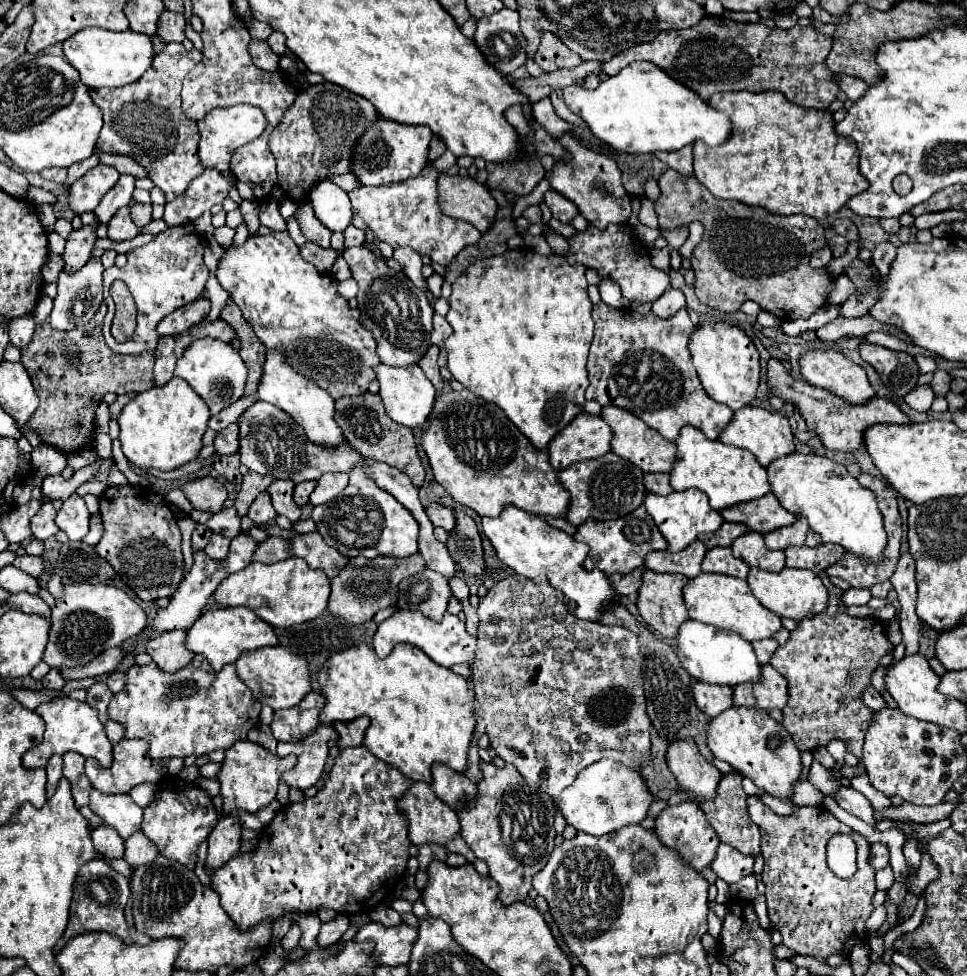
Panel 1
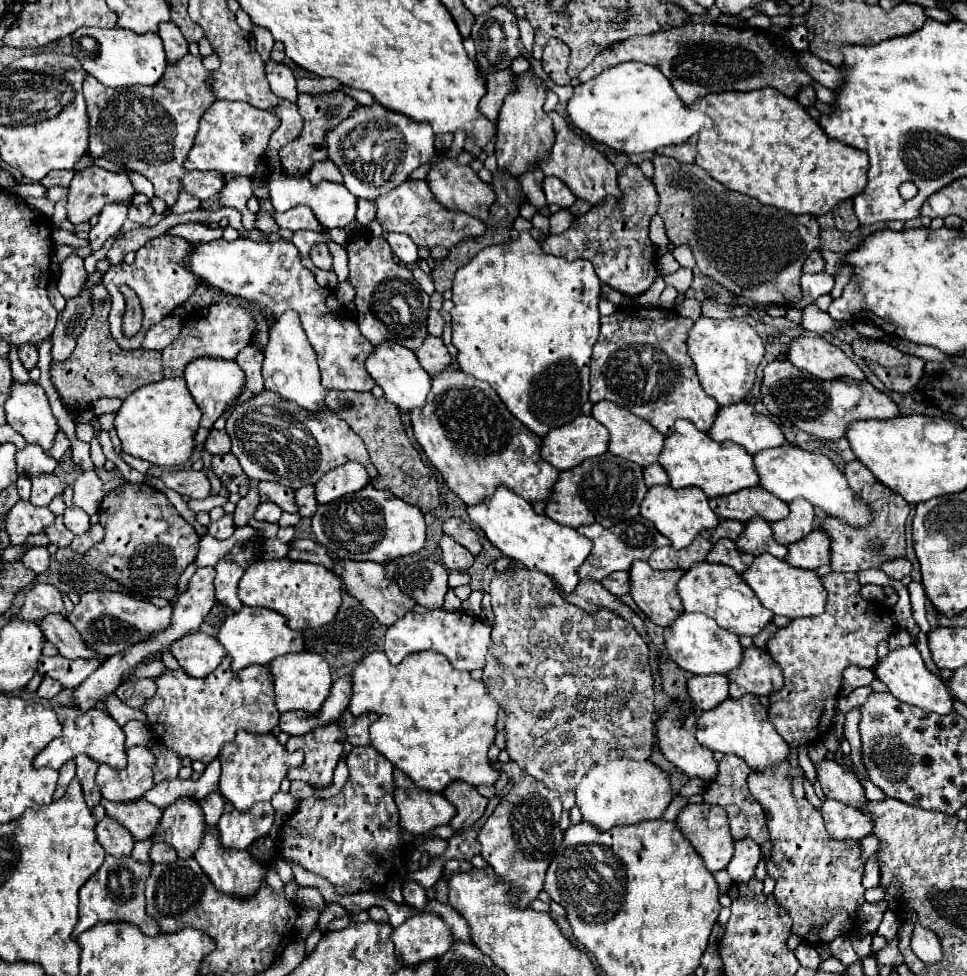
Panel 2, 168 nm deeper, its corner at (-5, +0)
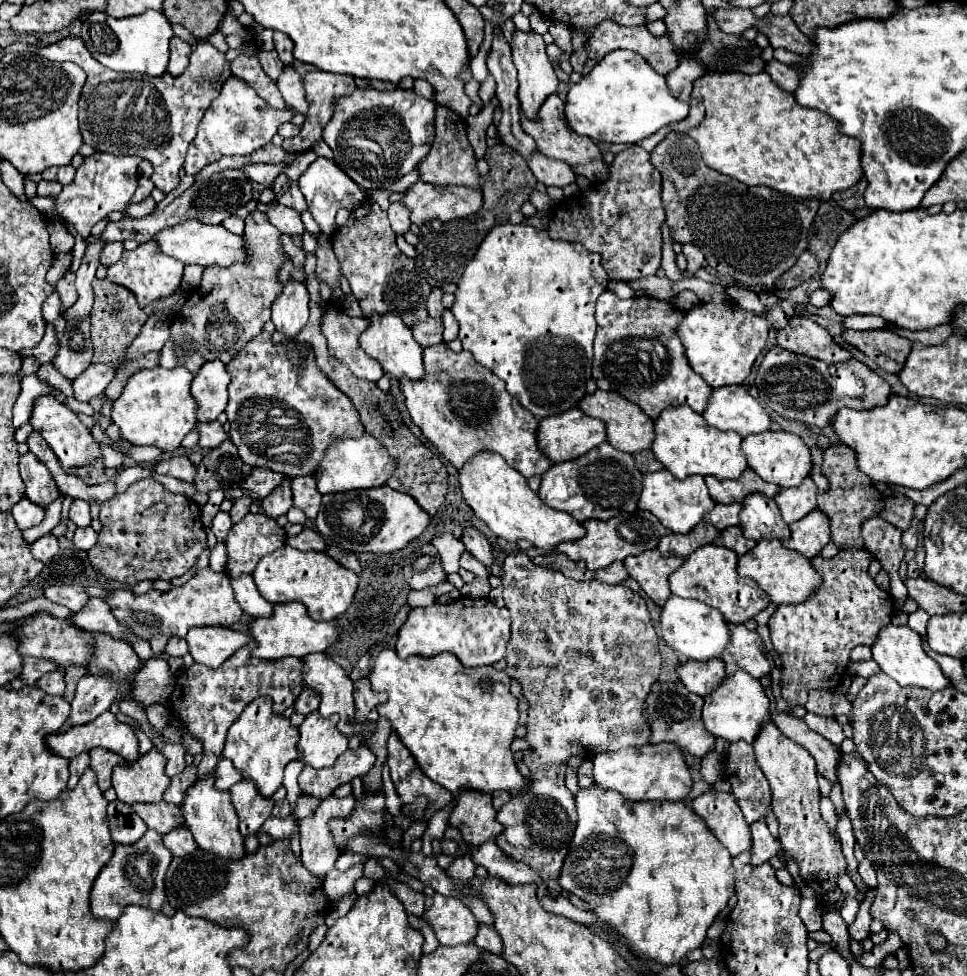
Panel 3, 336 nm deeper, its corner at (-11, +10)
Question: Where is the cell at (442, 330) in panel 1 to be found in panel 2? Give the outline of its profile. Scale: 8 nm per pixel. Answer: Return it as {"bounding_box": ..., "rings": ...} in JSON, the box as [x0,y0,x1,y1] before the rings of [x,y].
{"bounding_box":[427,311,445,337],"rings":[[[429,311],[427,327],[429,327],[429,333],[431,333],[431,335],[441,337],[441,335],[443,335],[443,327],[445,327],[445,319],[443,319],[443,315],[437,313],[437,311]]]}

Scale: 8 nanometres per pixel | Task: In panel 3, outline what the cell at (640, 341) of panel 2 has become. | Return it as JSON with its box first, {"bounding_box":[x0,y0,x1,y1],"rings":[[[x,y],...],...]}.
{"bounding_box":[593,291,711,419],"rings":[[[611,291],[601,293],[597,299],[597,335],[593,345],[595,351],[593,379],[597,381],[597,387],[603,391],[617,391],[619,395],[637,403],[651,419],[655,419],[663,409],[679,407],[679,405],[689,405],[695,413],[703,413],[709,403],[711,387],[703,381],[701,375],[697,375],[691,369],[685,357],[685,349],[675,333],[675,327],[681,321],[681,317],[683,311],[679,311],[675,305],[667,301],[659,301],[649,295],[631,297],[623,301]]]}

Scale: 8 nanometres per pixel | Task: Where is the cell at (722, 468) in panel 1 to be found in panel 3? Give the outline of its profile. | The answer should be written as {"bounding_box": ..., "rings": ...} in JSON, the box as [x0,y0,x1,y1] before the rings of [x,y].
{"bounding_box":[651,407,747,479],"rings":[[[689,407],[665,409],[653,423],[655,441],[651,443],[651,451],[655,459],[677,479],[685,479],[689,475],[737,479],[747,469],[747,461],[741,453],[741,435],[709,427],[707,421],[699,413],[693,413]]]}

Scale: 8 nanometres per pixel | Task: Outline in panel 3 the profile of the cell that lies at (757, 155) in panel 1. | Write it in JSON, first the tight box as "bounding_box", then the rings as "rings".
{"bounding_box":[687,73,863,201],"rings":[[[705,73],[693,83],[691,97],[705,105],[705,119],[701,125],[687,131],[687,135],[697,141],[701,157],[711,169],[743,181],[745,185],[765,185],[793,197],[817,197],[827,201],[835,191],[853,187],[863,175],[861,143],[841,135],[829,115],[797,105],[793,95],[779,89],[767,73]]]}

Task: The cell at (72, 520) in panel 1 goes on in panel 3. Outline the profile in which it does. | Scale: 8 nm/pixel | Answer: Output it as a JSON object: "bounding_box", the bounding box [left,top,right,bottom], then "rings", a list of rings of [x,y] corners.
{"bounding_box":[69,499,91,527],"rings":[[[75,499],[71,503],[71,511],[69,511],[69,519],[77,525],[77,527],[89,527],[91,525],[91,517],[89,517],[89,503]]]}

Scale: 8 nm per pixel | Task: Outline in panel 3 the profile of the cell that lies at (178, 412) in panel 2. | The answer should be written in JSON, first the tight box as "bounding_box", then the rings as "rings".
{"bounding_box":[111,369,197,451],"rings":[[[141,369],[129,377],[123,393],[113,401],[111,421],[119,427],[123,439],[133,445],[155,445],[163,451],[173,451],[183,437],[195,427],[197,403],[189,393],[193,375],[187,369]]]}

